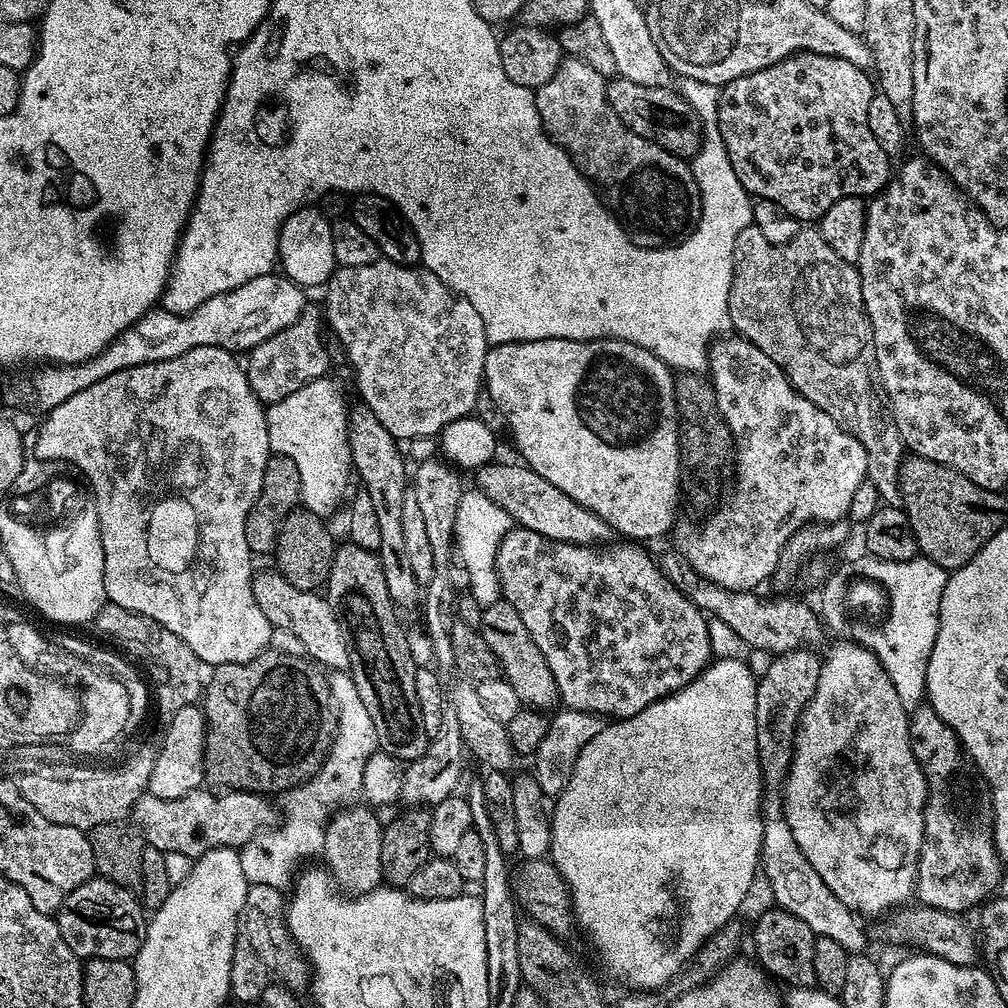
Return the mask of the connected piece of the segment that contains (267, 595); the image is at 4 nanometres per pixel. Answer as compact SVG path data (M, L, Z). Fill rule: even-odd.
M277 570L257 571L252 578L252 591L262 614L266 614L273 629L294 634L294 638L302 642L305 653L317 665L325 669L336 668L332 670L348 668L348 647L346 638L342 638L342 626L338 626L338 618L334 610L319 591L298 589Z

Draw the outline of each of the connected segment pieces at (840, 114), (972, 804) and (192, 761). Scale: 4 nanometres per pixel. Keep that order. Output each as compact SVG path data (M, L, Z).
M798 52L794 56L787 56L786 59L779 60L774 66L751 72L742 78L734 78L720 88L718 130L722 134L728 157L734 166L734 174L738 174L738 182L742 182L749 197L772 200L779 208L786 210L786 214L790 214L798 221L816 222L826 214L826 210L830 210L830 206L834 206L834 202L842 198L847 196L871 198L877 192L881 192L890 179L890 171L888 172L890 157L884 153L882 146L878 146L878 141L874 139L874 134L870 131L870 122L866 119L870 98L874 95L874 80L871 75L870 77L868 75L865 69L854 66L842 58L823 56L813 52Z
M920 706L911 713L908 733L914 758L918 758L928 780L924 845L916 862L915 895L918 900L920 896L921 905L964 914L967 908L983 905L1000 884L1002 865L992 843L990 804L985 793L983 796L972 781L973 773L966 763L966 753L959 738L931 706Z
M199 703L182 706L178 714L167 721L164 741L159 741L156 749L154 770L150 772L147 795L154 798L182 798L182 794L197 791L204 784L204 747L208 723L203 707Z

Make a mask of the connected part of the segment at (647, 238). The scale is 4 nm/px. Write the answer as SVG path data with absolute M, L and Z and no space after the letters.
M564 58L553 77L541 88L535 89L535 93L536 109L544 132L575 162L578 171L599 189L612 215L624 225L631 243L643 248L667 248L687 237L700 210L700 191L691 163L662 150L662 146L634 134L634 130L624 125L622 118L618 118L610 106L608 80L602 73L586 66L586 62Z

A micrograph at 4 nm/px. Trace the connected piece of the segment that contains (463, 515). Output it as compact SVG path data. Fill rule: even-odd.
M479 490L465 491L460 498L458 514L456 515L456 534L454 548L458 553L458 560L466 566L470 574L470 593L480 605L488 605L501 599L500 579L496 573L496 555L502 538L513 527L513 520L486 494Z

